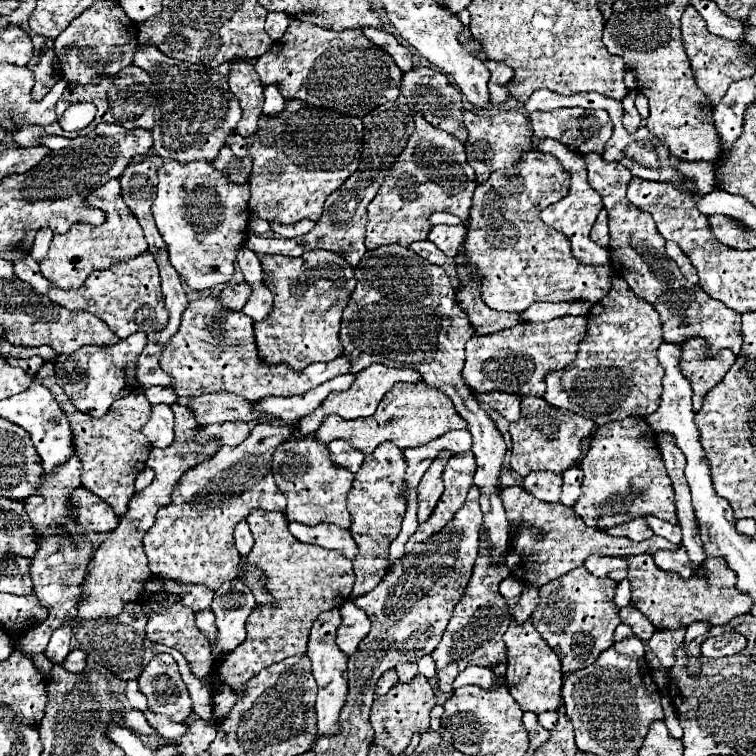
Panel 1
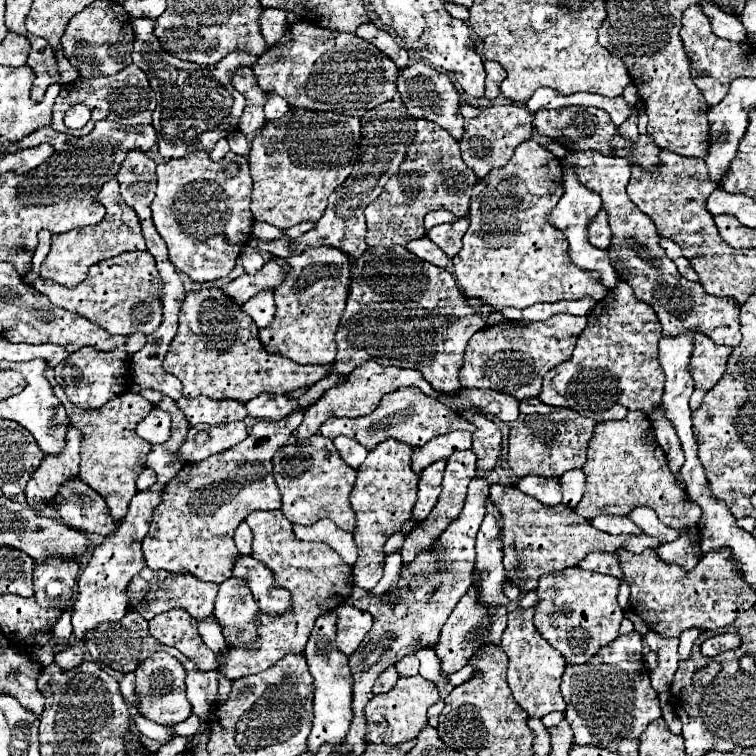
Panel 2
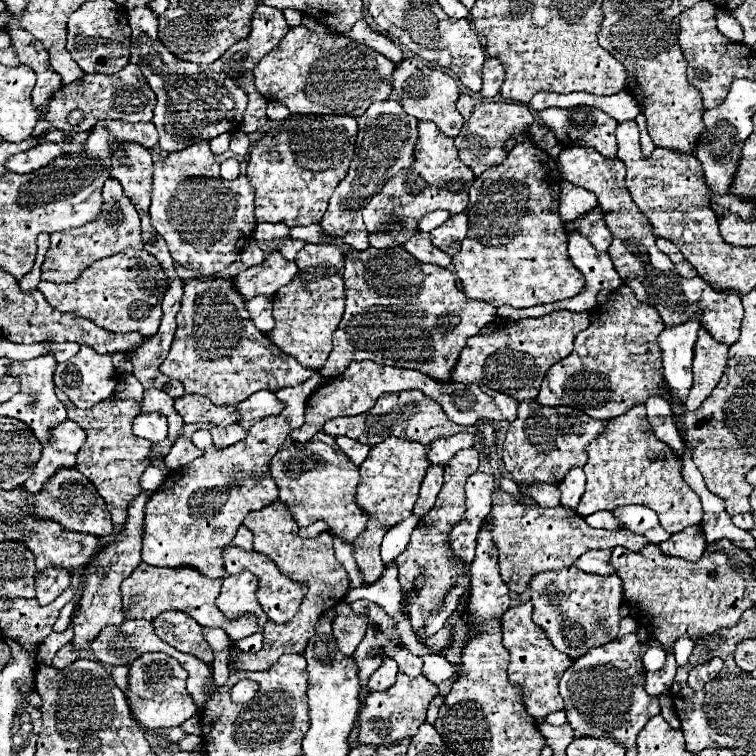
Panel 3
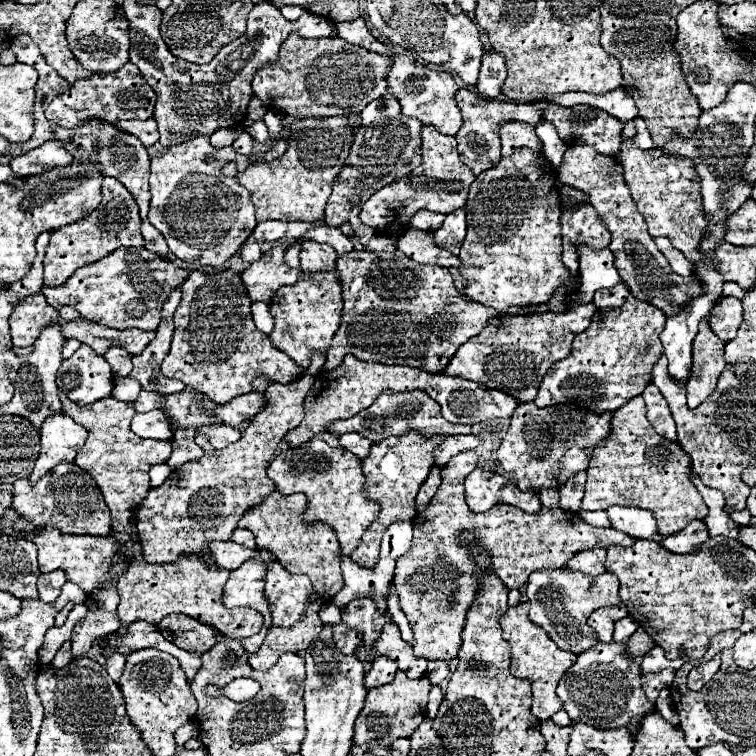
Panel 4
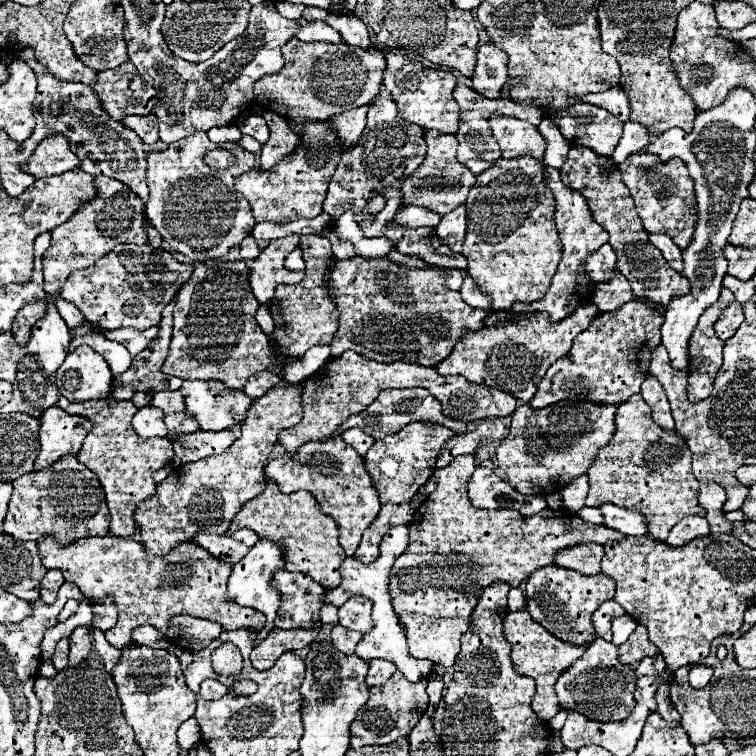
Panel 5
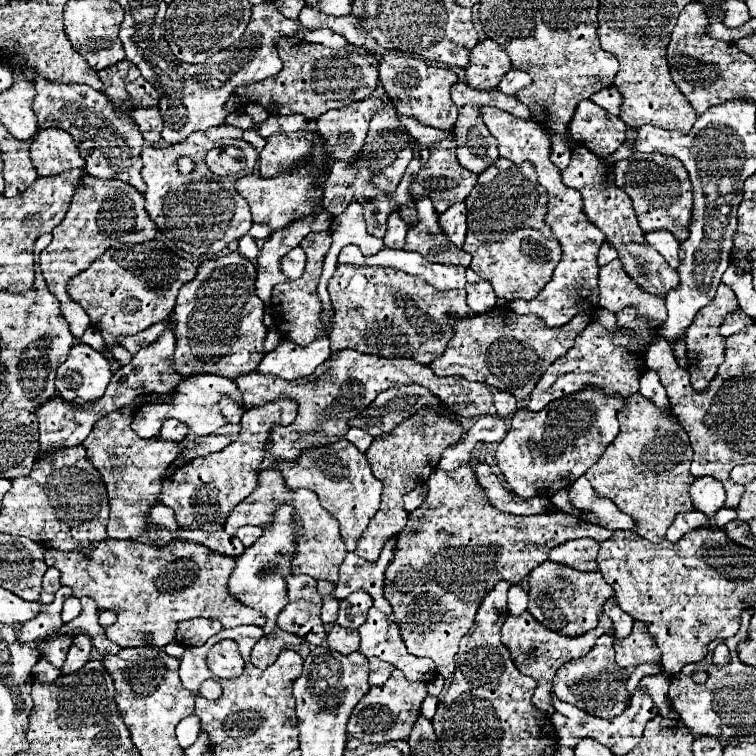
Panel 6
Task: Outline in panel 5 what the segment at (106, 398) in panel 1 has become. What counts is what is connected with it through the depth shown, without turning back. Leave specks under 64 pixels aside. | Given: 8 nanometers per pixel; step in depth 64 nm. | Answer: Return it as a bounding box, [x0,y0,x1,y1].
[56,344,112,402]

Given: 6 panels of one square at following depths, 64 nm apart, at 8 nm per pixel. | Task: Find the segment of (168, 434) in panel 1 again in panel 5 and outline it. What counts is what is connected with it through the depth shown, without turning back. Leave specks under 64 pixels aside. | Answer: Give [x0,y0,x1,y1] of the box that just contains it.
[132,406,168,438]

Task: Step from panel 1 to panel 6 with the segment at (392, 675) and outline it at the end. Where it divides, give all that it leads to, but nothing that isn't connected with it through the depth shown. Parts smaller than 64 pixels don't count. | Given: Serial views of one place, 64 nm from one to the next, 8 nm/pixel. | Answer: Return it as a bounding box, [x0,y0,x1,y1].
[370,658,394,686]

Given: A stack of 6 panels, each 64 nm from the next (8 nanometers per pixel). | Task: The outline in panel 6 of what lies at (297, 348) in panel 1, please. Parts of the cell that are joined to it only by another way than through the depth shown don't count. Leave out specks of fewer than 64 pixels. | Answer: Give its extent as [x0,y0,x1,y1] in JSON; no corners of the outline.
[272,232,332,346]

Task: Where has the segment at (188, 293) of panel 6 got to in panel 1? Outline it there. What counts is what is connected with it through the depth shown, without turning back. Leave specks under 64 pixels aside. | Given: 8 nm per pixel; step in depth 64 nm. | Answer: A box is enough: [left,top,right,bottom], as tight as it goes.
[160,296,348,402]

